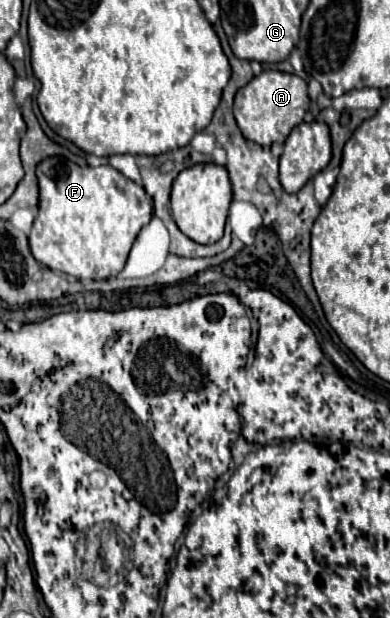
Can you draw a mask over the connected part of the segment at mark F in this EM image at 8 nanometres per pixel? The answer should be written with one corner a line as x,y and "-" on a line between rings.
46,157
36,167
38,177
38,215
30,231
30,249
38,263
50,267
52,271
66,273
78,281
88,279
110,279
116,277
128,259
130,247
140,233
140,229
152,219
152,199
146,195
144,187
126,179
120,171
110,165
100,167
78,167
74,161
64,157

